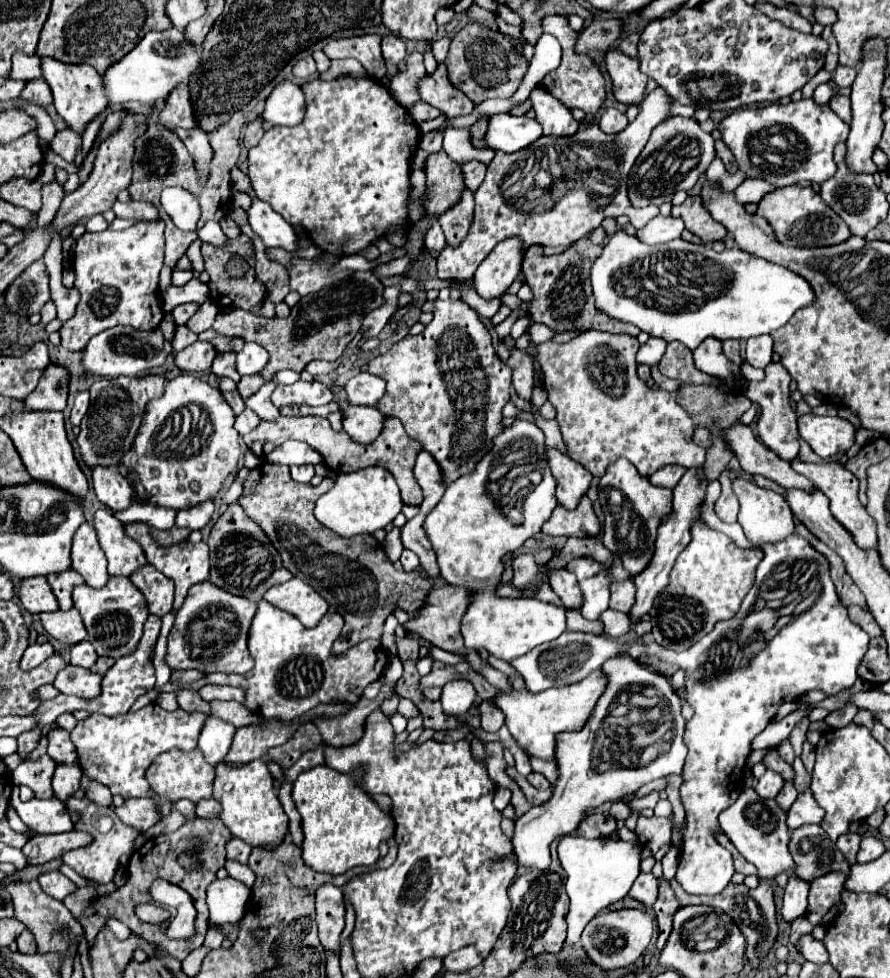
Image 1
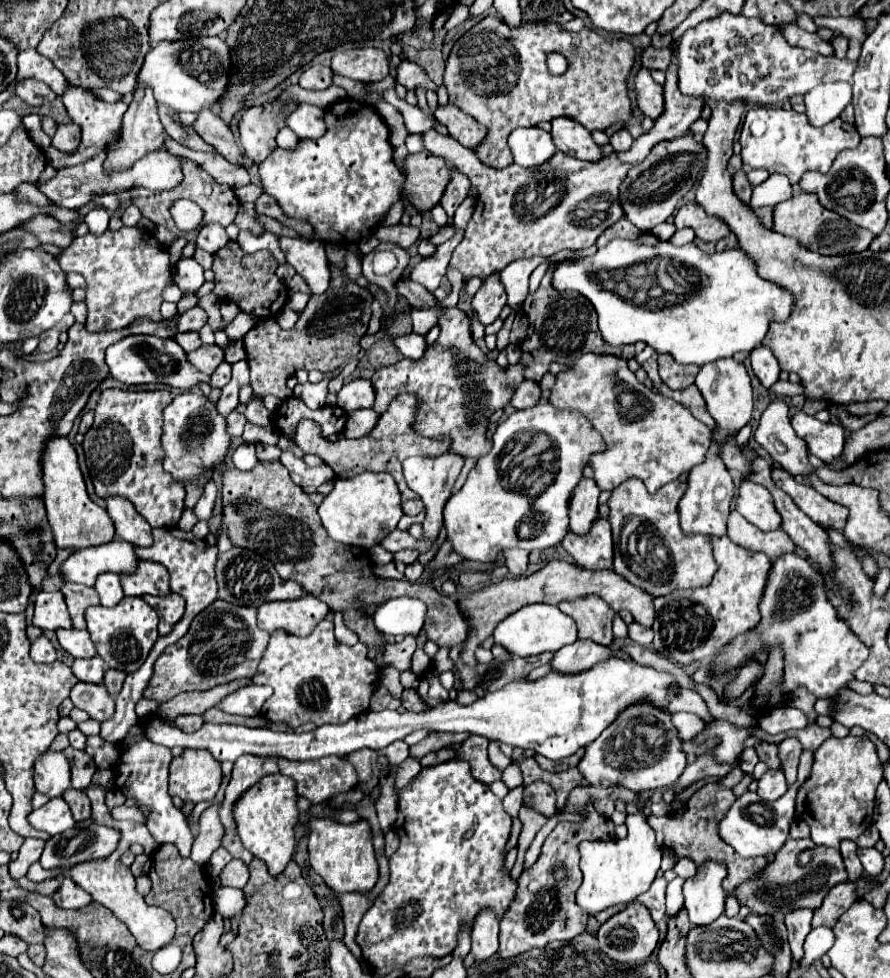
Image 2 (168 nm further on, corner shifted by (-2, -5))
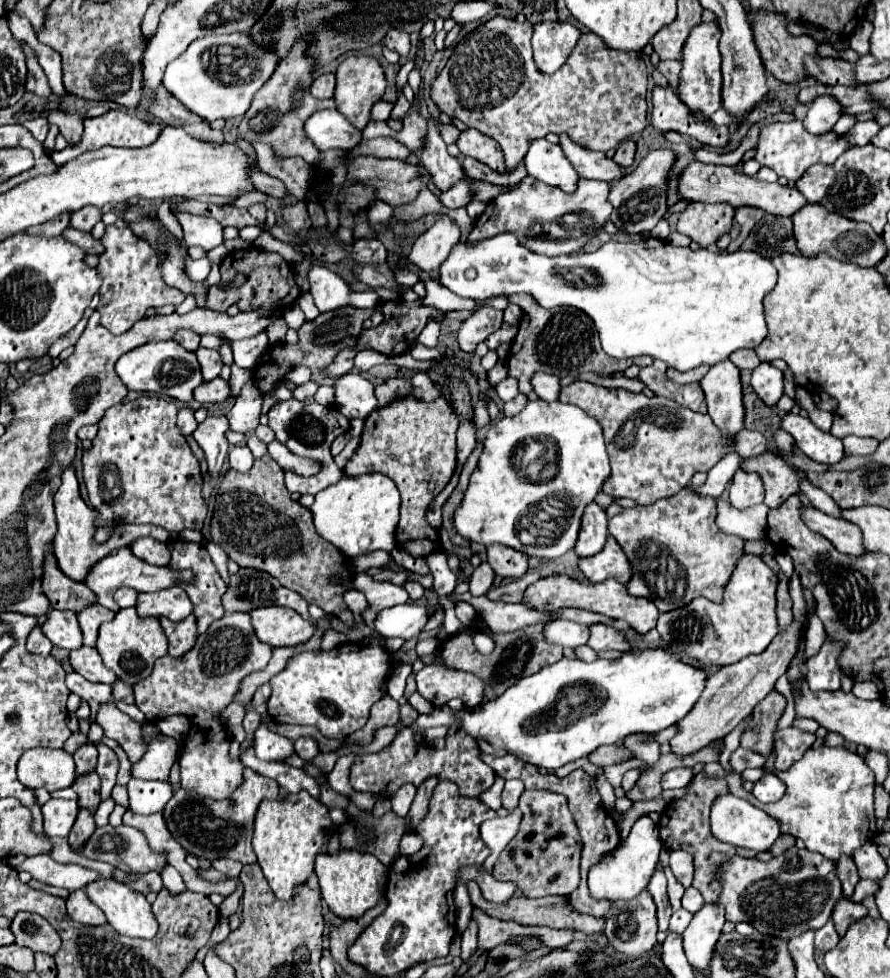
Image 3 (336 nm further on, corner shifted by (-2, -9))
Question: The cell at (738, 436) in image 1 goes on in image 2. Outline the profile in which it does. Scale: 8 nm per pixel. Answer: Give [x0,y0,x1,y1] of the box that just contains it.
[771,467,847,531]

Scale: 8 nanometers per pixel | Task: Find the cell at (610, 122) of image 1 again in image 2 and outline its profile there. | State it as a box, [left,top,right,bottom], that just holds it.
[611,127,633,151]

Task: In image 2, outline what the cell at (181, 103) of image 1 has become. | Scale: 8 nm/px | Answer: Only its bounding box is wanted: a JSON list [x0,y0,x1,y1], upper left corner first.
[191,107,243,165]

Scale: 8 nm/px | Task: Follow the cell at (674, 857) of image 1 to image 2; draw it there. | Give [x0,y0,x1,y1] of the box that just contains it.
[667,877,683,917]

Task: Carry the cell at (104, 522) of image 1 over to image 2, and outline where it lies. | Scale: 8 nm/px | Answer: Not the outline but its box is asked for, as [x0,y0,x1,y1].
[121,559,169,595]

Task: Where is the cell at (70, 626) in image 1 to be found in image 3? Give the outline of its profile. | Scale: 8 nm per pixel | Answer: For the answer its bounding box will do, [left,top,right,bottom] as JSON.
[71,647,117,685]

